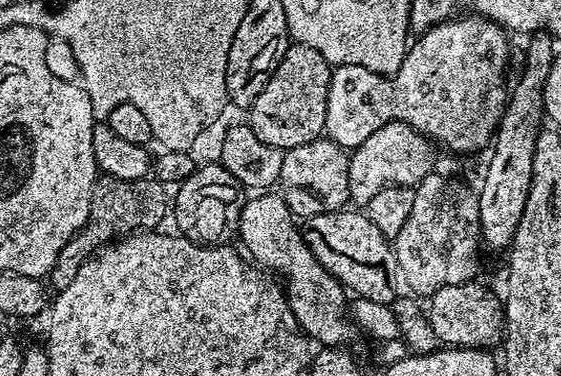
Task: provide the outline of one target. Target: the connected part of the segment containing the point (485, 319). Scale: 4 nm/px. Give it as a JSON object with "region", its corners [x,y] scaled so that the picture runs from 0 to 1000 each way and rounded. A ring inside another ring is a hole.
{"region":[[[856,750],[802,755],[766,787],[761,835],[766,870],[784,915],[802,926],[866,926],[888,920],[897,894],[897,803]]]}

